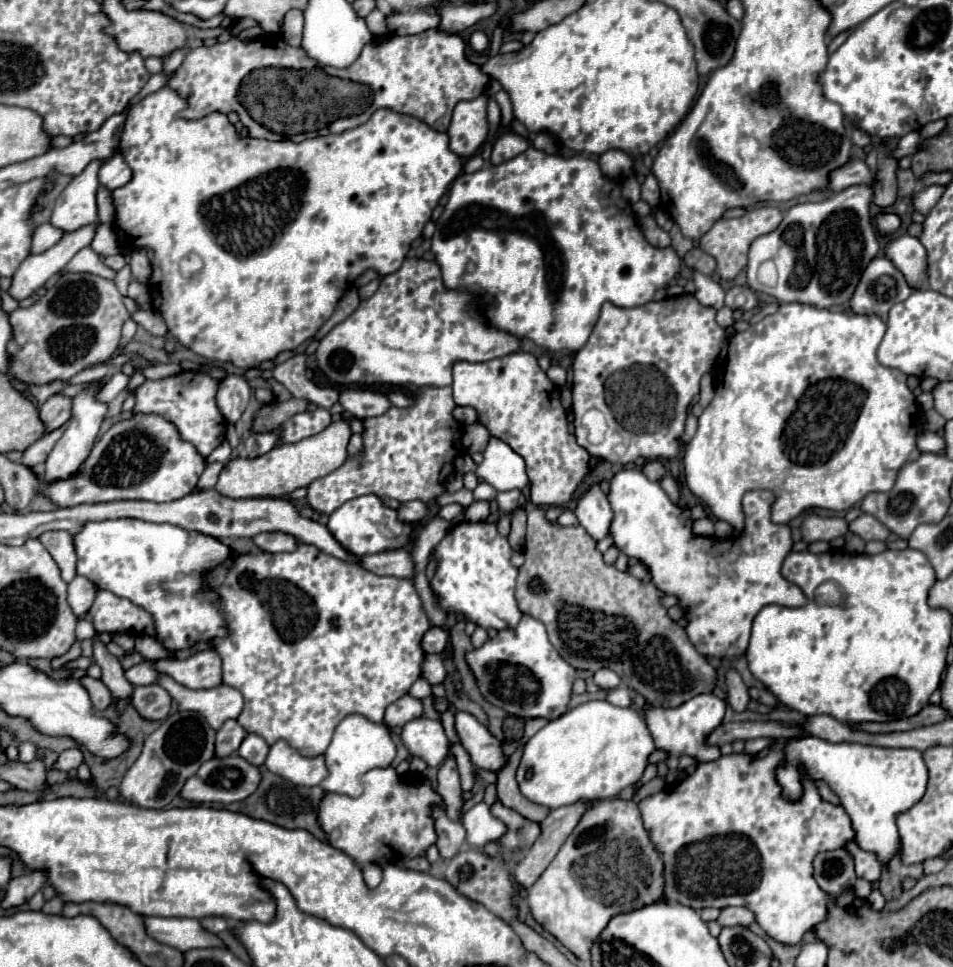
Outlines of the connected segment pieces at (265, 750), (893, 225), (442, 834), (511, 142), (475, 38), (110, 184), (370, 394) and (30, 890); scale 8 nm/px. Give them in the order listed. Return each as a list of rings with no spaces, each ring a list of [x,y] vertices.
[[[247,735],[237,753],[251,765],[263,765],[269,755],[269,745],[259,735]]]
[[[879,213],[875,221],[877,221],[879,235],[891,235],[901,227],[901,217],[895,213]]]
[[[433,809],[433,817],[437,829],[437,849],[443,859],[451,859],[465,841],[465,827],[457,821],[451,821],[443,809]]]
[[[503,133],[499,135],[497,143],[493,145],[493,153],[491,153],[491,165],[497,165],[497,163],[503,163],[503,161],[509,161],[513,157],[517,157],[519,153],[523,153],[527,149],[527,139],[523,139],[521,135],[517,133]]]
[[[475,31],[473,35],[471,35],[471,39],[469,39],[469,45],[475,49],[475,51],[485,51],[487,49],[487,45],[489,45],[489,41],[487,41],[487,35],[483,33],[483,31]]]
[[[115,153],[113,157],[109,157],[107,161],[101,163],[99,183],[105,185],[107,189],[117,189],[117,187],[125,185],[129,179],[131,179],[131,169],[125,163],[121,153]]]
[[[361,389],[341,391],[339,403],[343,405],[345,411],[353,413],[357,419],[383,415],[391,407],[391,401],[385,395],[375,391],[361,391]]]
[[[35,869],[31,873],[25,873],[21,877],[13,877],[7,885],[7,893],[3,899],[3,907],[15,907],[33,897],[35,891],[39,891],[47,883],[47,871]]]

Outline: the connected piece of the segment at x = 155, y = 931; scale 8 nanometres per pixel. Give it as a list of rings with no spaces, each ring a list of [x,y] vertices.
[[[145,917],[147,933],[179,951],[207,949],[207,947],[225,947],[217,935],[209,935],[197,919],[177,919],[177,917]]]

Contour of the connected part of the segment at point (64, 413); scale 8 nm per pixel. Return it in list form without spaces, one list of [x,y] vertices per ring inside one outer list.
[[[51,395],[39,409],[39,415],[47,427],[47,431],[53,431],[57,427],[61,427],[69,415],[71,415],[71,409],[73,409],[73,397],[67,397],[67,395]]]

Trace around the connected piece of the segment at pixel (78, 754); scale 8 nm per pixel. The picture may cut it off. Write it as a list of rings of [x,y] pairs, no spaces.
[[[73,747],[59,755],[59,761],[55,767],[61,771],[71,771],[71,769],[77,769],[81,763],[83,763],[83,751],[79,747]]]

